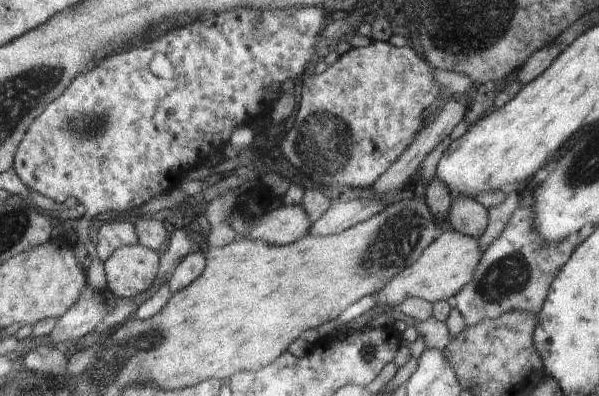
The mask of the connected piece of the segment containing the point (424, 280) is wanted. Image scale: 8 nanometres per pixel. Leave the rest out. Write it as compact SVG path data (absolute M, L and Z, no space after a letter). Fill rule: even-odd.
M454 229L439 231L437 239L426 248L421 258L400 275L394 276L380 292L377 292L376 300L380 306L390 308L398 307L400 303L412 297L420 297L431 303L448 300L473 282L473 276L482 259L481 242L477 237L466 236L465 233L456 232Z

